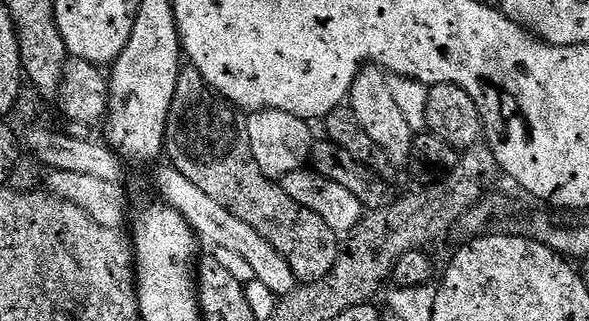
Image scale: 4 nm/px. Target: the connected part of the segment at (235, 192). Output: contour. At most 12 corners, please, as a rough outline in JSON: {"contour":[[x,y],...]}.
{"contour":[[182,66],[164,158],[302,284],[338,232],[251,153],[242,112]]}

